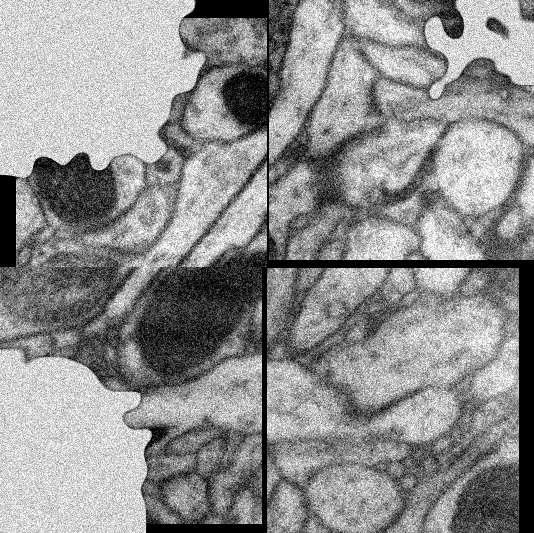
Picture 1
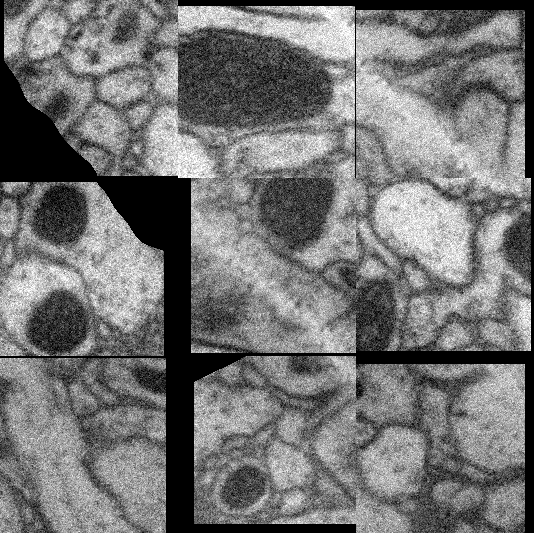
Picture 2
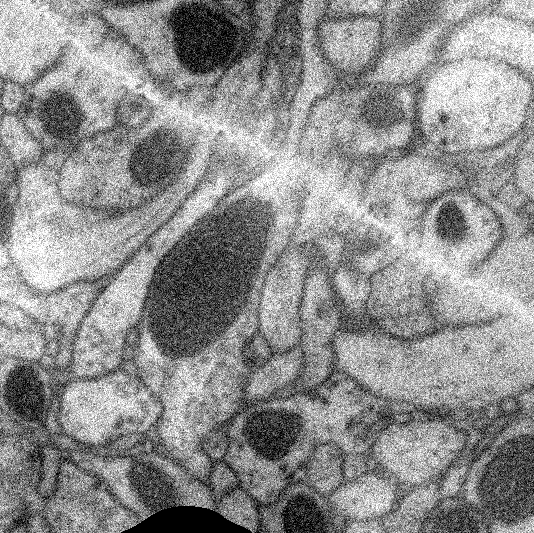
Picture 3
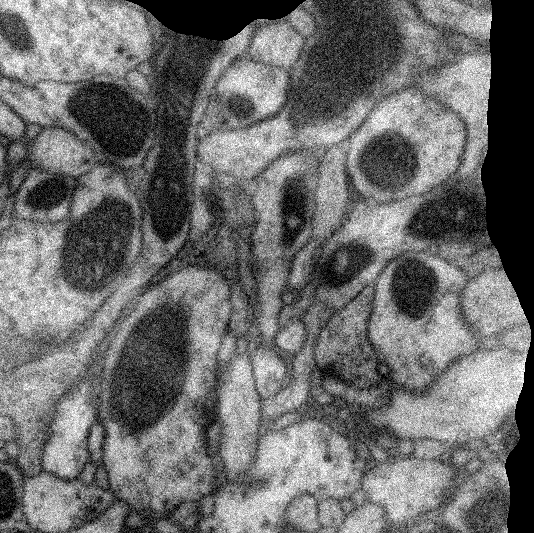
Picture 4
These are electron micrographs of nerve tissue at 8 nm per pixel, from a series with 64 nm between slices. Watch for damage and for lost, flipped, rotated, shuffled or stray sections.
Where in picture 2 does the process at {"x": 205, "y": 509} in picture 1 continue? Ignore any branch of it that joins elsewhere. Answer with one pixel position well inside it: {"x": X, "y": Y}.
{"x": 223, "y": 87}

